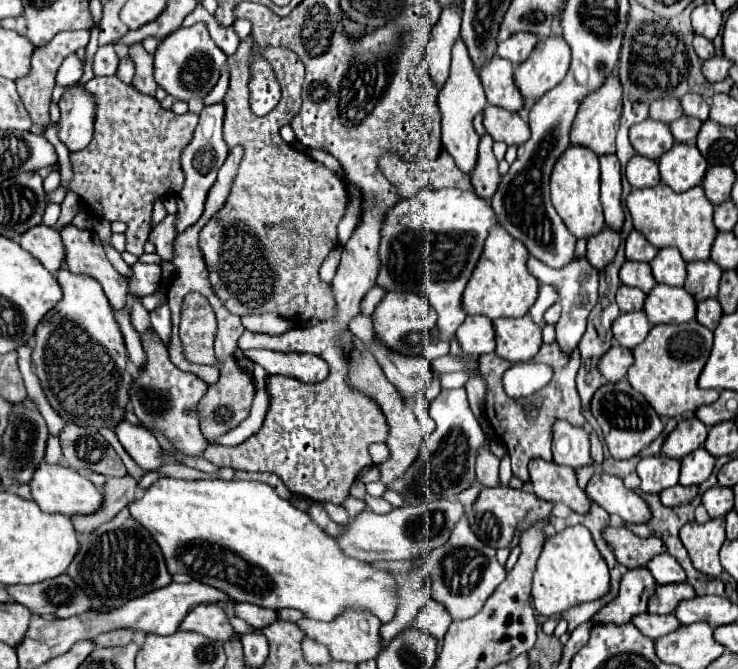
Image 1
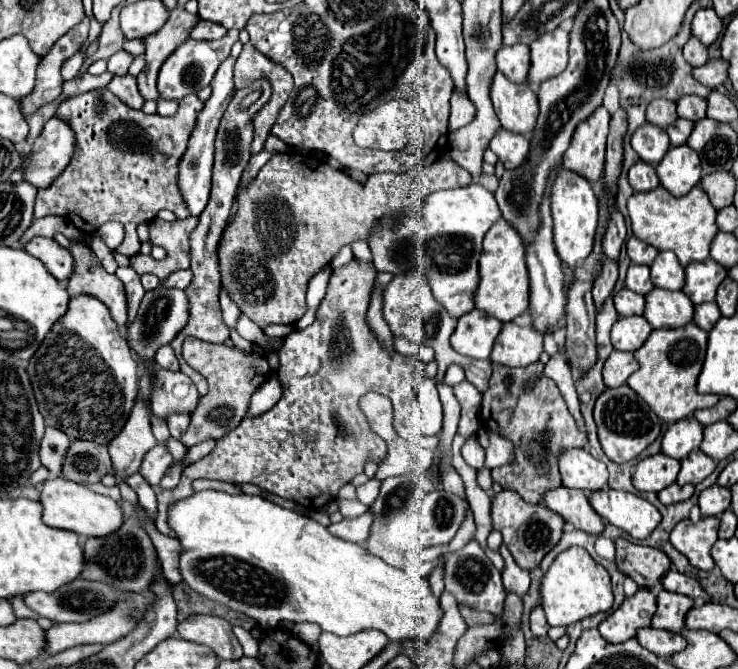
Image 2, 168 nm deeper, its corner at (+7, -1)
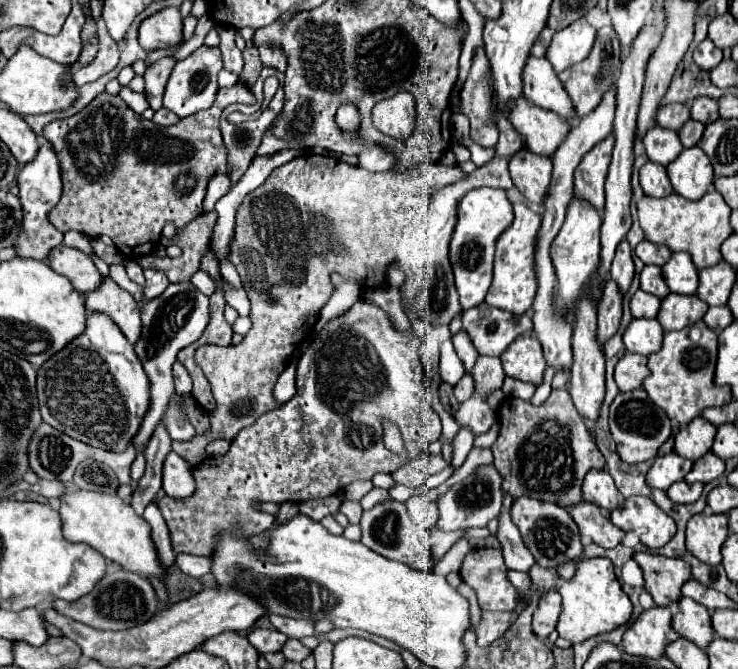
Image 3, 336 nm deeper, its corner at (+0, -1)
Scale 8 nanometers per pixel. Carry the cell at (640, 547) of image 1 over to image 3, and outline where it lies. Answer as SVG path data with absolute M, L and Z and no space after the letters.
M647 551L635 553L633 559L643 569L645 589L651 593L657 605L679 601L681 585L691 579L691 567L683 559L653 555Z

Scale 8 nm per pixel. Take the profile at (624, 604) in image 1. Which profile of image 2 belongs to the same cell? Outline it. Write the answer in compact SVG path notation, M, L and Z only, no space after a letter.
M638 589L634 597L626 597L624 603L606 621L602 621L598 627L600 635L610 643L624 643L636 637L638 629L650 627L654 613L656 597L646 589Z

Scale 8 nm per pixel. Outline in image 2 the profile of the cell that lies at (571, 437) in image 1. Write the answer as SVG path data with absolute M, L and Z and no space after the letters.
M570 449L560 455L560 473L564 487L582 491L600 491L608 483L608 469L586 449Z

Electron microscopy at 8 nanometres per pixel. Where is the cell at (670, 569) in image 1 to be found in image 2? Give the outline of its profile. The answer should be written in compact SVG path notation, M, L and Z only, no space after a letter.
M670 569L666 573L666 577L662 579L662 587L666 591L672 591L672 593L682 593L682 595L688 595L696 601L702 601L702 603L708 603L710 597L706 595L706 591L700 587L700 583L694 579L694 577L688 577L684 573L678 573L676 569Z

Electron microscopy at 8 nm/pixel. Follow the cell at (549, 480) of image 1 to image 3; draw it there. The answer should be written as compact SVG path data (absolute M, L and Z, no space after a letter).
M581 501L569 509L573 521L577 523L583 537L591 539L593 543L601 547L617 547L621 543L623 531L611 523L607 513L601 507L595 507L595 503Z

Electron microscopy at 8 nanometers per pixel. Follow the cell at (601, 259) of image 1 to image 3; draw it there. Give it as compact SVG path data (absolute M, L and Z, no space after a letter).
M609 279L603 287L603 293L599 297L599 329L597 329L597 339L599 343L605 343L619 327L621 319L621 289L619 285Z

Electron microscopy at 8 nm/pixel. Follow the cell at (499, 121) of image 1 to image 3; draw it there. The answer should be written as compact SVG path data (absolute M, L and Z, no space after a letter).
M521 149L511 157L509 171L515 187L531 203L541 205L551 181L551 159L547 159L545 155L535 155L527 149Z

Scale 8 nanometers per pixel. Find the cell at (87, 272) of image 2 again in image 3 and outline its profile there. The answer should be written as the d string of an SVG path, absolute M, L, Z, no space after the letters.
M103 277L101 285L85 295L87 311L101 311L111 315L111 319L119 325L123 335L129 343L139 339L141 331L141 317L139 317L139 303L133 295L121 289L111 277Z

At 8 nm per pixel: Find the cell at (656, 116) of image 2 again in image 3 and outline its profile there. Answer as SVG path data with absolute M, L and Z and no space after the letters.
M671 103L671 105L663 105L657 111L657 125L665 127L665 129L675 129L679 131L679 127L683 127L683 123L689 119L689 107L683 103Z

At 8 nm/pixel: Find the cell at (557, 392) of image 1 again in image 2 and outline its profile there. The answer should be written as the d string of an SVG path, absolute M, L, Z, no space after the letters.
M532 363L530 367L509 368L492 365L492 379L488 391L482 395L480 419L486 429L494 429L514 443L516 465L496 467L492 469L492 481L502 485L502 489L516 491L528 503L542 503L544 491L552 491L562 485L558 471L558 457L574 447L584 447L588 443L586 433L578 431L574 417L570 415L560 389L552 379L536 379L536 387L532 391L524 391L524 383L538 373L542 373L544 365Z

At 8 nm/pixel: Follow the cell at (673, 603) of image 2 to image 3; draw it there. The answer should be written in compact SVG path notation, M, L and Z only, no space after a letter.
M689 597L679 599L677 607L679 607L679 611L671 621L673 629L681 637L693 641L697 647L707 649L707 643L711 643L711 639L715 637L715 631L711 627L711 615L709 615L707 607L703 607L701 603L697 603Z

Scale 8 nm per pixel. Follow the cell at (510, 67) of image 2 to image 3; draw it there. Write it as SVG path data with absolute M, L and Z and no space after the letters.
M527 57L523 73L523 95L531 99L535 105L555 111L565 119L573 119L573 107L569 95L565 93L559 77L551 71L551 63L547 59Z

